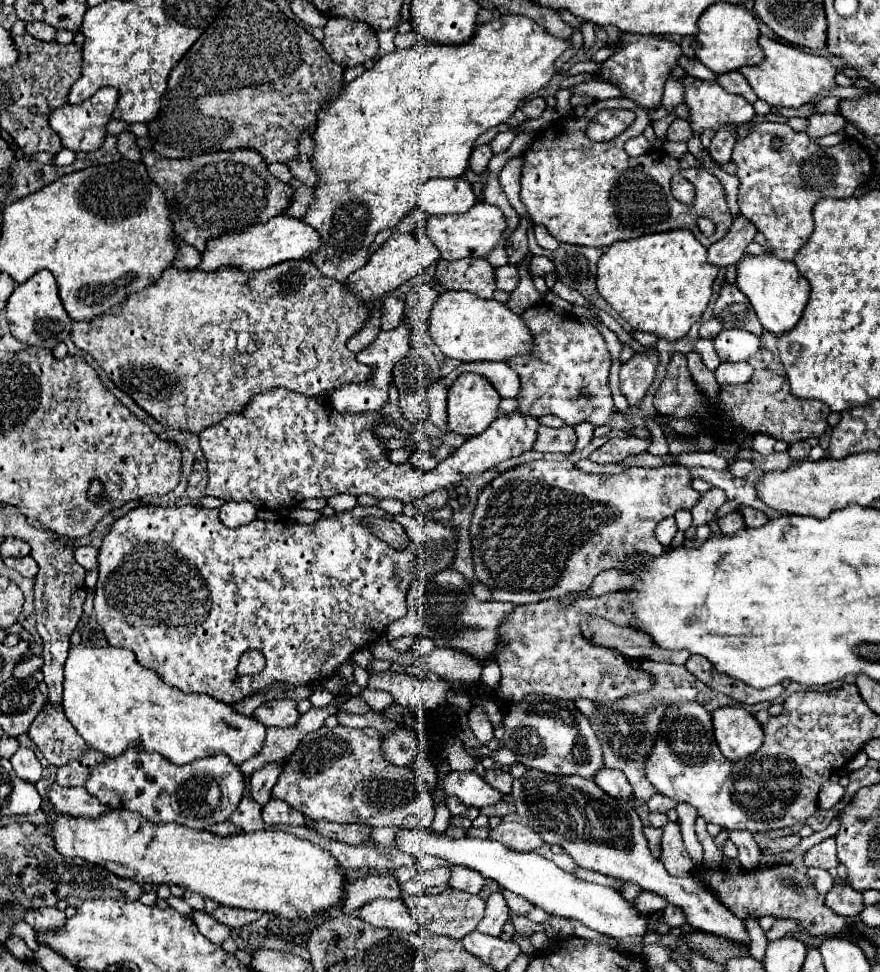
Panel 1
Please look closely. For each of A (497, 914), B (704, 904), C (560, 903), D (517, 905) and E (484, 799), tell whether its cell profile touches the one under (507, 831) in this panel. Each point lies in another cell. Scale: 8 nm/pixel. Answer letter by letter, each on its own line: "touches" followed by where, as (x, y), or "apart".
A: apart
B: touches (535, 830)
C: touches (509, 848)
D: apart
E: apart

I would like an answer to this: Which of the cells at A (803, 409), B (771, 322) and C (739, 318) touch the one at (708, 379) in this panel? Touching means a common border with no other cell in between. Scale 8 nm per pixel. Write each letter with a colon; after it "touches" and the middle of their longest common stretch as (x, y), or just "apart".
A: touches (697, 383)
B: apart
C: apart

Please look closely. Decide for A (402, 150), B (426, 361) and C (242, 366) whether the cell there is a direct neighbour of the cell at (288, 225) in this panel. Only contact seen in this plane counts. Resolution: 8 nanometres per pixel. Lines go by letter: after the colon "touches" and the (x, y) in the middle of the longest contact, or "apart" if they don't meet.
A: touches (313, 228)
B: apart
C: touches (252, 270)

